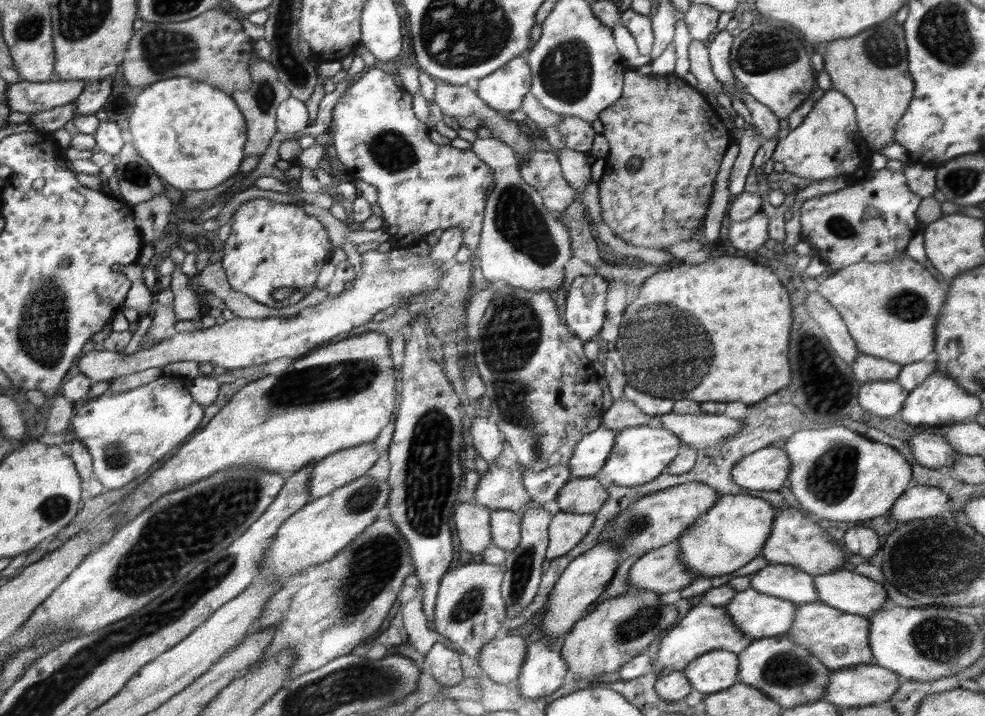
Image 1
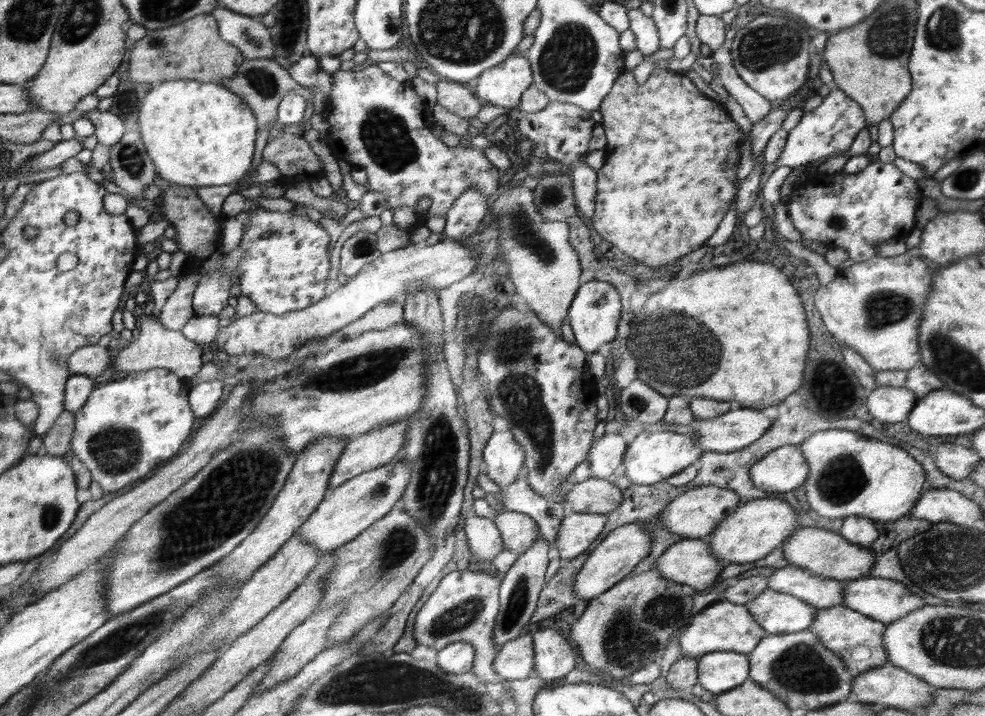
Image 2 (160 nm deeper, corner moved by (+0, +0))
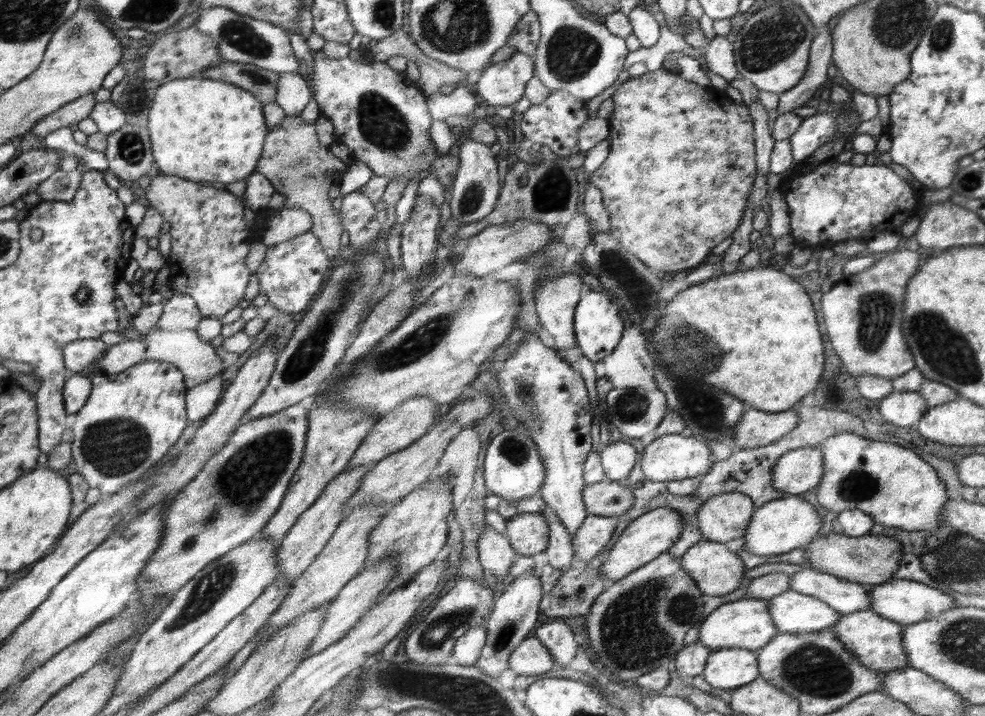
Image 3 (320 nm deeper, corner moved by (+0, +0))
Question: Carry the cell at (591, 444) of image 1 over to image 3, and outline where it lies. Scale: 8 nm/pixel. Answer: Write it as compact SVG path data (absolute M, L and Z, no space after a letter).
M620 440L604 446L600 456L605 478L622 483L638 465L640 452L634 442Z

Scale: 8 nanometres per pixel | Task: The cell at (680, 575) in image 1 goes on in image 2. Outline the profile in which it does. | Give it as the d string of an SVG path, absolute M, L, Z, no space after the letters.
M681 538L664 550L652 568L669 581L704 590L720 578L724 566L705 540Z

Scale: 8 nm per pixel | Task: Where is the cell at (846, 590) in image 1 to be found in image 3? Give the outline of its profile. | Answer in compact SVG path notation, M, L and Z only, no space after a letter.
M894 580L868 586L871 598L870 608L880 616L903 626L920 620L930 620L945 610L955 607L954 598L942 590L913 580Z

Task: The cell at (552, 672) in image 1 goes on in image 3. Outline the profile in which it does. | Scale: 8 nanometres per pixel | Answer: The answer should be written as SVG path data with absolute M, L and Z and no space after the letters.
M545 619L534 631L534 637L538 637L551 652L555 662L568 664L574 658L578 643L576 634L570 629L564 620Z

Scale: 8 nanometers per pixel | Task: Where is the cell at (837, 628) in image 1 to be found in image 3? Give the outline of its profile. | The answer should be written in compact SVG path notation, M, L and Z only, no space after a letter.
M862 610L841 615L831 630L863 665L872 670L886 673L909 666L907 654L904 652L902 644L903 629L904 626L900 623L888 620L872 610Z

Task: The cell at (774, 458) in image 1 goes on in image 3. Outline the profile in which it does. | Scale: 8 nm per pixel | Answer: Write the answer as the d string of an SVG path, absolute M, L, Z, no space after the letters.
M804 447L787 452L773 468L773 484L788 494L799 495L817 488L824 478L825 459L822 449Z

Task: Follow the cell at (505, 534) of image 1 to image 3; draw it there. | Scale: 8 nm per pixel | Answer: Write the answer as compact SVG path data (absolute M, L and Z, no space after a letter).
M521 513L506 520L506 536L519 556L544 553L549 546L549 521L539 513Z

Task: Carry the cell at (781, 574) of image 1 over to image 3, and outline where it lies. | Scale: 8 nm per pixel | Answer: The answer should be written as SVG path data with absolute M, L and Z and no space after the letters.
M812 568L794 573L789 582L790 589L818 597L842 615L871 610L867 586Z

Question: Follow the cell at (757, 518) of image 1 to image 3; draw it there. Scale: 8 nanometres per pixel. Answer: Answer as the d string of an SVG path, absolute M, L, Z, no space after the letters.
M798 495L790 498L783 496L756 508L743 536L744 545L749 553L757 556L781 555L794 548L809 546L818 537L820 528L822 520L811 503L802 500Z

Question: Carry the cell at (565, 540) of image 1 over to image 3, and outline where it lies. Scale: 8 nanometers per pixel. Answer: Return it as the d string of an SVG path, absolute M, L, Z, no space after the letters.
M588 515L578 532L573 535L573 549L577 557L590 562L598 553L614 542L614 530L618 521L617 515Z

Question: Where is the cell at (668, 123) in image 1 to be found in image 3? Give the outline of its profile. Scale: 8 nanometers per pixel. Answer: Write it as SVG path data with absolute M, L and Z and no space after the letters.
M662 68L640 77L630 77L618 86L612 98L614 106L609 118L611 142L609 153L602 166L590 173L590 181L601 190L602 202L611 220L608 232L620 242L625 250L634 253L638 260L655 268L656 271L669 274L701 266L712 253L714 246L718 246L722 240L733 235L745 216L746 198L752 190L752 182L754 182L754 174L756 174L756 162L754 162L754 131L756 128L752 128L756 125L750 109L746 105L738 105L726 100L725 91L713 86L700 86L695 82L684 80L679 74L673 74Z

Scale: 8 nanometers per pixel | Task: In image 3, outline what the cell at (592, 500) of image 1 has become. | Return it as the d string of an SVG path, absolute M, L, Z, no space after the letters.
M606 478L602 482L585 485L582 496L588 513L598 516L626 514L636 502L636 497L628 486Z

